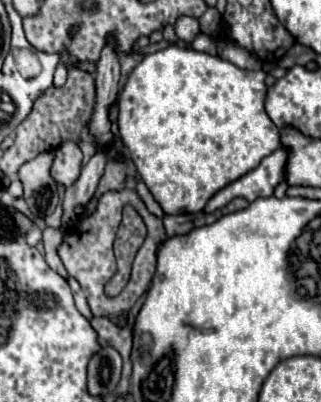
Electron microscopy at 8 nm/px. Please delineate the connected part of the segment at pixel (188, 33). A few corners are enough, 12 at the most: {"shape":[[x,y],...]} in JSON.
{"shape":[[180,17],[176,21],[178,39],[192,43],[200,33],[198,19]]}

